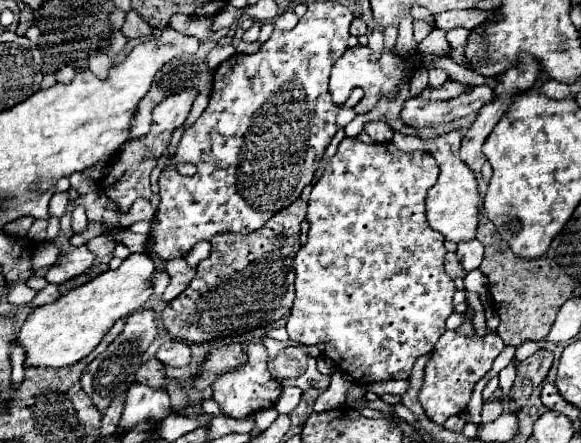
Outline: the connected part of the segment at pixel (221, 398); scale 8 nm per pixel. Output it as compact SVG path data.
M250 343L244 347L244 351L248 353L248 363L240 367L240 371L234 371L232 375L222 375L220 379L216 379L216 387L212 387L214 401L220 405L222 413L230 417L244 417L248 413L272 407L282 391L280 383L266 369L266 361L268 361L266 347L262 343Z

